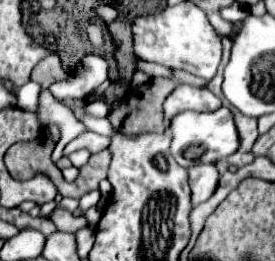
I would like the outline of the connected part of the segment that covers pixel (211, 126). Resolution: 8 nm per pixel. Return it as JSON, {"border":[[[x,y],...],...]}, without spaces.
{"border":[[[221,107],[213,113],[197,113],[197,111],[181,111],[171,123],[169,131],[173,135],[171,153],[181,167],[191,167],[197,163],[217,163],[219,159],[231,155],[239,147],[237,127],[233,123],[233,115],[227,107]]]}

